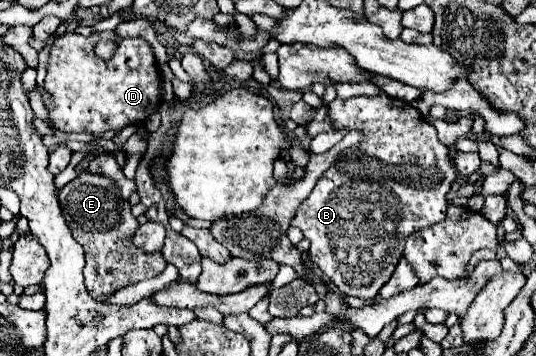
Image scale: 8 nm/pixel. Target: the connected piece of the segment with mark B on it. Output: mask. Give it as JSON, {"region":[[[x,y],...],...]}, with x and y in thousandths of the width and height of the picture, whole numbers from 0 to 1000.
{"region":[[[709,261],[705,272],[672,267],[646,284],[623,278],[612,295],[612,312],[627,362],[675,362],[683,390],[668,413],[642,424],[593,503],[578,553],[552,593],[545,632],[560,638],[567,666],[578,671],[578,733],[604,761],[638,829],[698,840],[709,806],[735,767],[739,739],[750,722],[757,666],[776,643],[791,643],[832,610],[832,542],[851,503],[851,475],[840,452],[836,413],[813,385],[813,362],[795,346],[772,301],[746,278],[720,261]]]}

